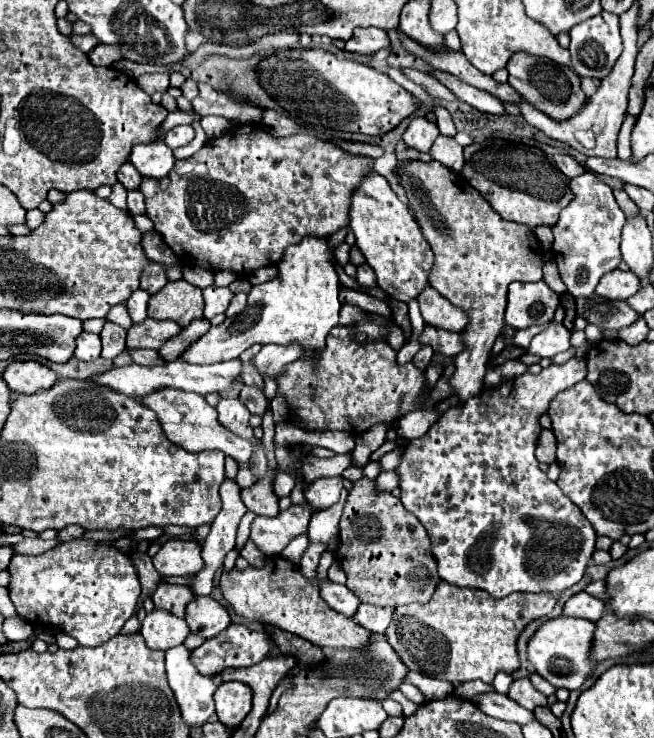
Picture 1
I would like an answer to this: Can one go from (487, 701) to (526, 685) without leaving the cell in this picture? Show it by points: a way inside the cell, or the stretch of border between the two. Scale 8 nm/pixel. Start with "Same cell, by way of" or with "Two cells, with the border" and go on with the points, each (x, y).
Two cells, with the border (508, 695), (512, 700), (514, 700), (514, 702), (520, 704), (522, 708), (525, 708), (526, 710), (529, 710), (530, 712), (534, 713)

